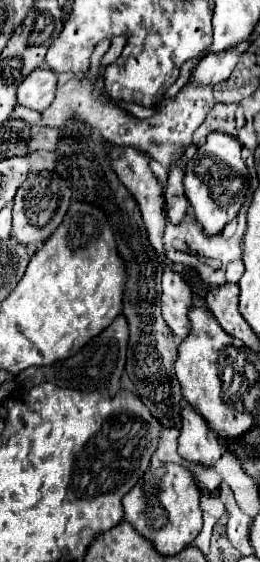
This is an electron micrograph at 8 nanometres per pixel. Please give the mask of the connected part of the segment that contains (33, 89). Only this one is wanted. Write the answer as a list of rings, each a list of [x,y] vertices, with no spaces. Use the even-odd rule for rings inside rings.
[[[39,67],[29,73],[29,77],[25,77],[25,81],[19,85],[17,103],[33,111],[45,111],[55,99],[55,91],[57,75],[47,67]]]

